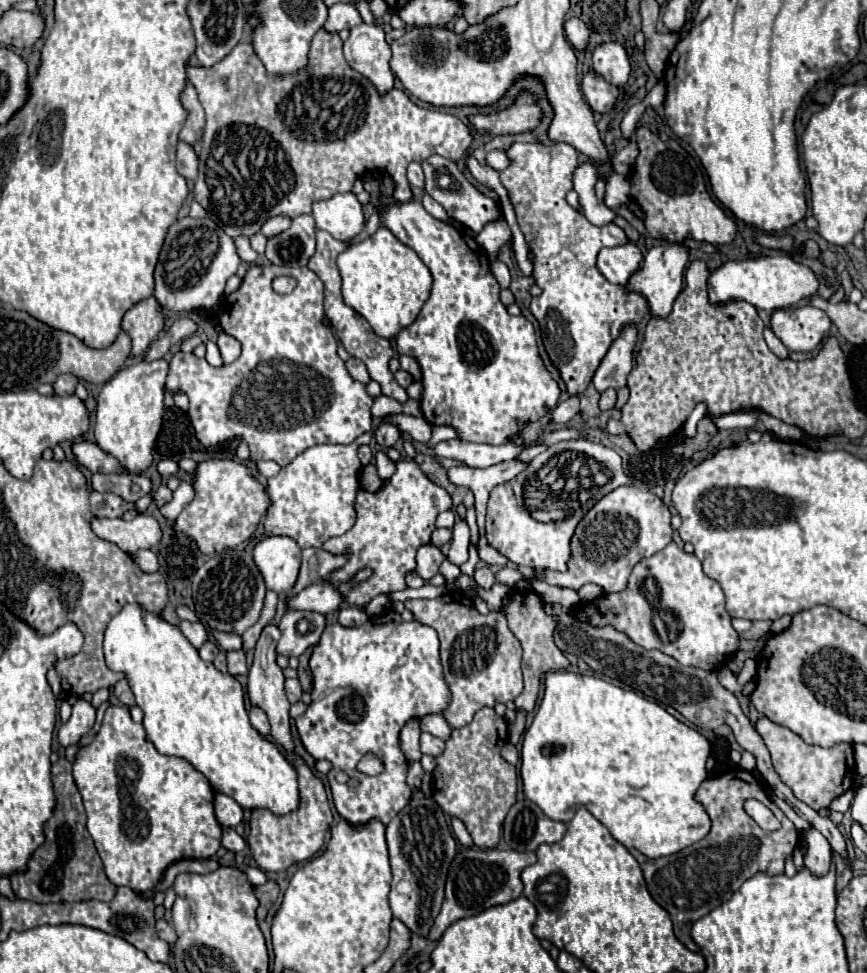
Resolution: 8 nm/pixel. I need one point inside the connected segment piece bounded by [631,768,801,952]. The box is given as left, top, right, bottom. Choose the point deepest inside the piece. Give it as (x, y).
(689, 884)

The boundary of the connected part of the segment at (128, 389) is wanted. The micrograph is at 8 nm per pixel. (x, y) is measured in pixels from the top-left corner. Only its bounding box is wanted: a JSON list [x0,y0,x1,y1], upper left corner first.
[93,360,169,474]

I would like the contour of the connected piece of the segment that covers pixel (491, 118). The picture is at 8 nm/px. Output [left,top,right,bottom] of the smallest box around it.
[469,90,543,136]

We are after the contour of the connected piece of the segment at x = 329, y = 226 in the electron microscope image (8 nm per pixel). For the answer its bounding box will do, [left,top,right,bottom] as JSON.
[313,192,365,242]

